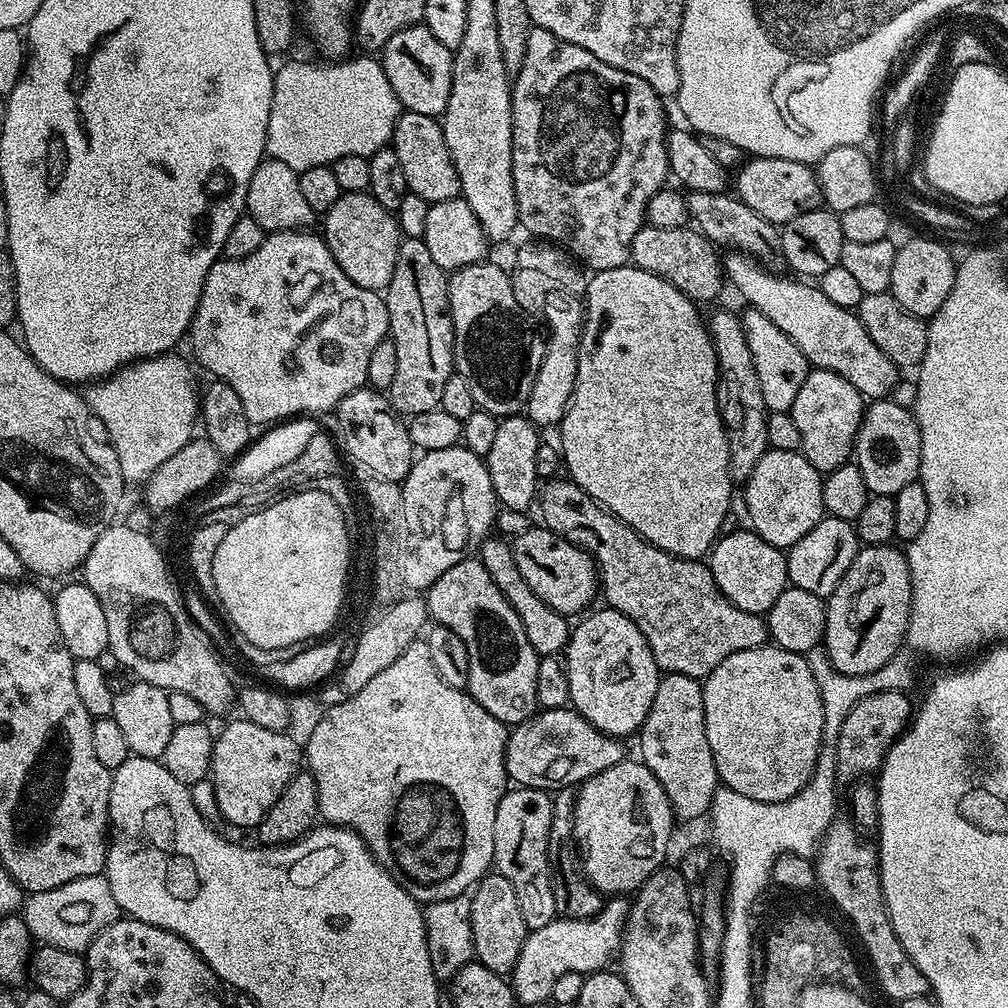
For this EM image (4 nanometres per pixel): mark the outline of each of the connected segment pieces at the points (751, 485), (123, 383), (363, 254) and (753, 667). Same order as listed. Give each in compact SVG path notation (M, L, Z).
M769 448L758 458L758 466L754 466L754 474L743 485L744 508L748 511L751 531L756 532L770 546L787 550L795 546L798 538L810 534L814 526L824 519L824 503L822 502L822 474L801 451L778 450Z
M176 355L137 360L87 385L88 405L102 426L106 426L125 481L147 480L166 458L178 454L178 450L193 439L192 427L198 424L198 388L196 392L192 381L193 365Z
M346 192L341 194L338 202L334 202L334 206L330 206L328 212L323 213L322 224L323 220L324 241L338 266L342 266L346 278L363 288L387 289L402 239L395 215L387 212L368 192Z
M775 646L738 650L738 654L722 658L711 674L703 677L702 687L706 742L710 742L716 775L723 787L746 794L751 800L773 804L794 798L807 786L822 747L822 694L818 694L818 682L814 682L801 653Z

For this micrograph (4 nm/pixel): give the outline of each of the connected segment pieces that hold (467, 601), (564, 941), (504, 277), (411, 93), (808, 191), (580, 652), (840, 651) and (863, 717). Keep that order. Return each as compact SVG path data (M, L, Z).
M476 558L450 566L438 582L427 588L426 601L429 617L455 630L458 638L466 642L466 654L470 654L468 695L506 726L529 720L538 708L536 683L540 657L534 646L526 642L526 630L522 630L514 606L494 586L494 578L490 578L486 566Z
M612 898L596 916L590 918L557 918L546 926L531 929L524 939L522 954L510 974L512 992L517 1005L540 1004L552 1000L554 982L562 974L583 972L591 974L609 967L619 953L620 942L624 938L624 926L628 922L629 901Z
M481 262L465 268L455 269L448 276L448 312L452 315L452 333L456 341L452 343L454 371L466 378L470 391L474 394L477 409L494 417L515 416L523 413L534 387L534 380L542 364L545 337L531 324L522 306L515 301L512 277L496 264Z
M423 23L412 24L391 36L382 50L382 63L386 78L390 78L390 86L394 86L394 94L400 99L401 109L443 117L450 98L453 55L453 49L442 46Z
M758 156L741 163L734 176L734 188L735 184L734 192L739 200L750 206L754 214L762 214L766 222L777 226L783 226L790 222L790 218L821 207L822 204L820 183L815 171L807 164L786 158Z
M600 606L597 612L591 612L583 617L585 620L577 628L575 625L571 629L568 638L566 659L570 674L570 704L582 714L582 718L586 718L586 722L590 722L607 736L628 738L631 732L632 735L639 733L646 714L650 714L650 706L654 702L662 673L646 638L642 638L638 626L634 626L634 622L626 618L626 614L607 606Z
M869 544L856 553L854 562L826 600L823 646L833 666L842 674L870 674L901 651L912 609L912 575L908 558L892 544Z
M903 691L870 694L862 698L862 702L858 702L850 714L846 714L846 722L842 722L838 738L837 777L849 776L850 781L856 782L879 773L890 746L909 727L914 715L914 704L904 696L907 695Z

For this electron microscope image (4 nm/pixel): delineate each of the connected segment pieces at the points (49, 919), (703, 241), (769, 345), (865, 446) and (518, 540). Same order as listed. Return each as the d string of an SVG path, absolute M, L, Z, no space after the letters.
M101 874L74 878L66 886L31 893L23 901L22 915L33 941L84 954L97 934L117 920L121 910L118 902L114 902L107 875Z
M645 226L634 234L631 263L637 268L646 270L682 290L694 302L712 300L723 288L726 288L726 277L722 256L717 245L704 237L704 233L692 226L662 230Z
M749 307L747 311L748 313L743 313L742 316L746 346L750 346L750 354L754 354L754 370L758 370L758 386L762 386L762 402L769 412L791 412L794 398L798 398L798 390L802 390L802 382L806 382L810 371L808 359L802 354L802 350L798 350L798 346L794 346L794 342L790 342L790 338L786 338L786 334L782 334L782 330L778 330L778 326L774 326L774 322L770 322L770 318L766 318L766 314L753 307Z
M892 398L871 401L864 409L864 417L856 435L854 449L854 463L862 470L862 478L866 482L869 493L874 496L895 496L902 486L917 483L920 475L920 455L922 442L920 441L920 427L916 424L916 417L909 409L903 408Z
M533 526L515 537L511 546L514 562L518 562L522 578L526 578L530 590L534 590L534 594L538 594L546 606L554 606L554 610L572 618L575 612L583 613L595 596L597 599L598 565L592 555L581 550L577 544L572 544L564 536L554 534L546 527Z

